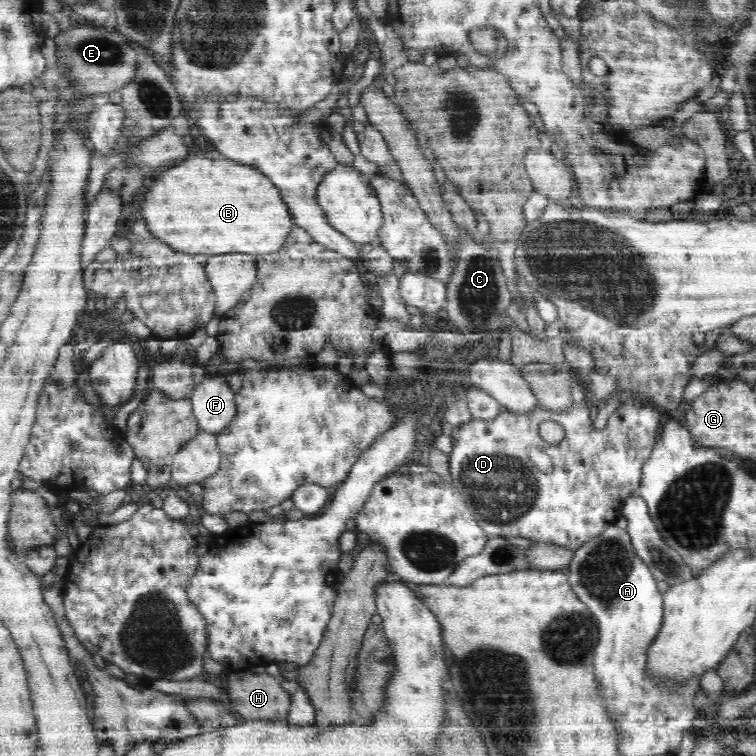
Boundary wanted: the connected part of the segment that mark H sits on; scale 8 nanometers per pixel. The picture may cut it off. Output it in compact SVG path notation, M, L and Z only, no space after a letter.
M228 673L224 687L238 720L285 721L290 712L291 695L282 689L281 680L268 673Z

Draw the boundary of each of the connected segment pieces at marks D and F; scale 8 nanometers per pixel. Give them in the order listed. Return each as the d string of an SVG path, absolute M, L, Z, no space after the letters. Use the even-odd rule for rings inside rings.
M628 397L622 401L620 407L618 407L612 415L608 417L608 422L604 430L595 430L592 420L589 419L588 401L581 401L574 406L568 407L568 410L562 412L550 411L544 409L544 407L534 407L530 412L516 413L509 411L508 409L502 409L498 416L495 416L496 420L476 420L473 418L468 424L462 424L461 426L454 427L451 435L452 448L449 454L449 469L450 469L450 483L456 487L456 490L461 492L463 500L469 509L473 513L473 517L477 520L478 526L489 536L503 536L503 537L527 537L532 541L538 543L554 543L558 546L562 546L568 550L575 551L580 548L587 540L600 536L605 528L609 525L616 525L622 522L622 504L630 497L630 494L634 494L635 490L638 490L641 482L642 467L648 460L654 444L658 436L662 432L666 415L665 411L661 410L654 405L649 404L650 401L641 401L638 398ZM554 421L566 432L564 439L558 444L549 444L544 441L539 434L539 426L542 422ZM532 446L538 447L552 462L552 473L544 473L540 471L532 460L530 459L530 449Z
M206 378L195 386L190 400L200 431L216 436L222 434L232 424L237 413L236 394L230 389L227 378Z

